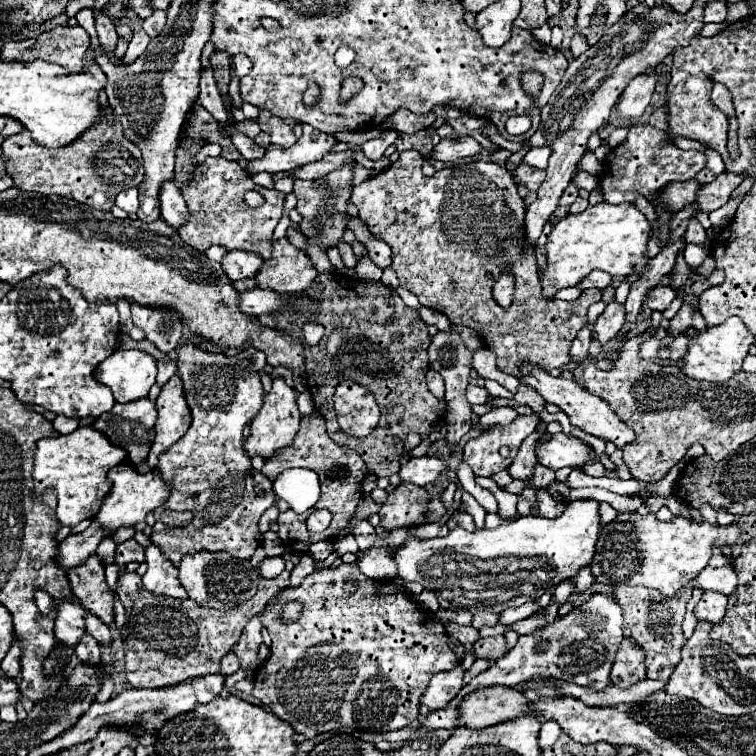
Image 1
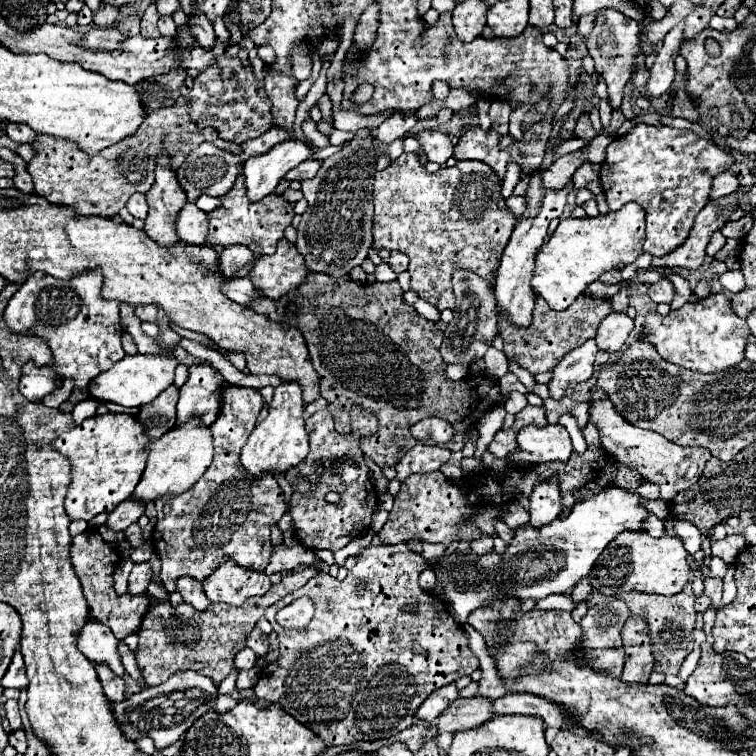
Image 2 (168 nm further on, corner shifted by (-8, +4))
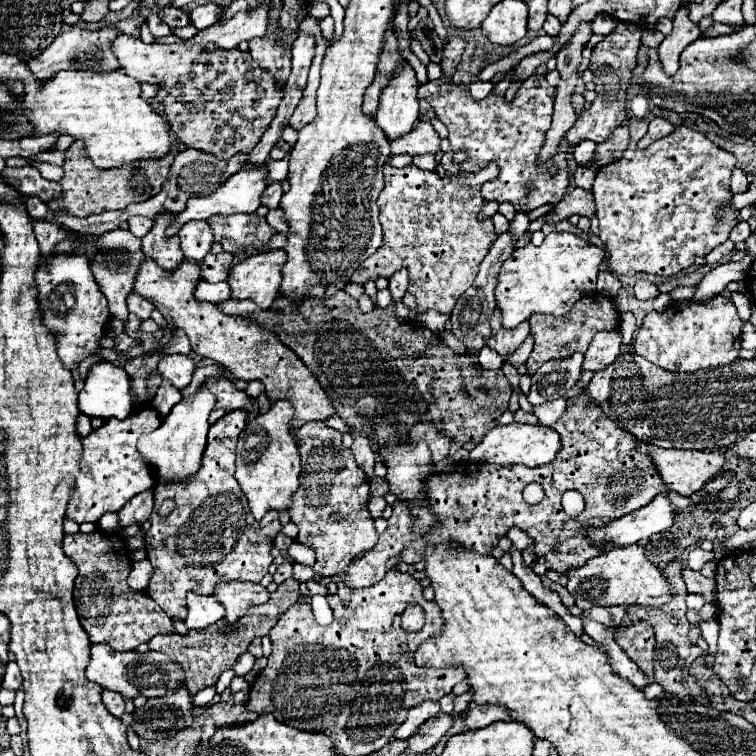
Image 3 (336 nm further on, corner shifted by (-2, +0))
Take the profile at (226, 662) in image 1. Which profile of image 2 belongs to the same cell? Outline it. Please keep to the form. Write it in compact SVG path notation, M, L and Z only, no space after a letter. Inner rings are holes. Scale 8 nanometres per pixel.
M245 647L243 651L239 651L235 655L235 667L237 669L251 669L255 665L255 661L257 661L257 655L249 647Z

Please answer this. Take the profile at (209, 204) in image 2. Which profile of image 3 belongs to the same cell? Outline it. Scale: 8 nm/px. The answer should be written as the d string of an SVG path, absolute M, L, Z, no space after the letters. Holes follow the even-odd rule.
M247 165L243 167L243 171L237 171L235 175L231 175L231 179L227 179L227 183L223 187L219 187L219 191L215 191L209 197L191 197L187 201L187 209L183 213L177 215L175 223L167 229L167 235L175 235L179 233L179 229L191 221L191 219L209 219L211 215L233 215L233 213L255 213L257 207L261 205L261 195L267 187L267 167L265 165Z

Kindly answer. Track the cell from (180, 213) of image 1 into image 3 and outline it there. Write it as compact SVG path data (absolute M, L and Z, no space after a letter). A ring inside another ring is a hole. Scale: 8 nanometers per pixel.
M191 221L185 223L179 231L181 237L181 249L185 253L185 259L201 261L213 243L213 233L207 225L207 221Z

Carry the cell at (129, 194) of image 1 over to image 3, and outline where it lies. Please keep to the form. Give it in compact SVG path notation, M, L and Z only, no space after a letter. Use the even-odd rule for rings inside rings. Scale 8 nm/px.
M133 215L133 217L129 219L129 231L131 231L133 235L137 235L137 237L147 235L147 231L151 229L151 225L153 225L153 221L147 219L147 217L141 217L141 215Z

